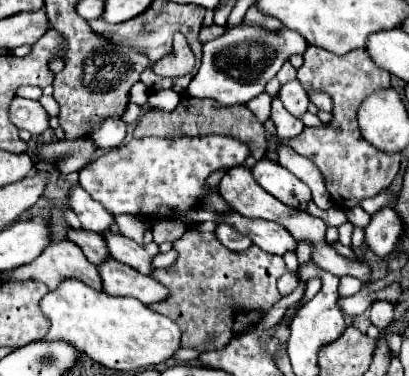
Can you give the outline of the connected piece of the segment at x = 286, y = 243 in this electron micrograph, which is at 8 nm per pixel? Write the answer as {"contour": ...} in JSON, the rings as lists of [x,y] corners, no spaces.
{"contour":[[[237,212],[219,214],[215,224],[221,224],[221,222],[233,226],[239,234],[245,234],[247,238],[251,238],[265,252],[283,256],[287,250],[297,248],[295,238],[285,228],[277,226],[275,222],[269,222],[263,218],[245,218]]]}

